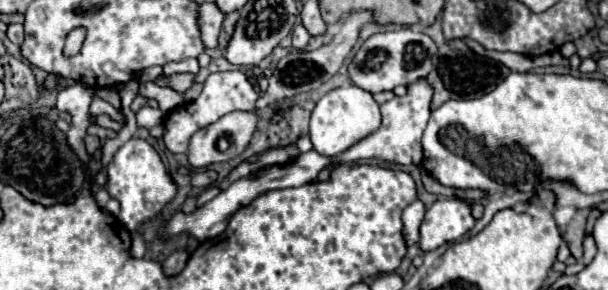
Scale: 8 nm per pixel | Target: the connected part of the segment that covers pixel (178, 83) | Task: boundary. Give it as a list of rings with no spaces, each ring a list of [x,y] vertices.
[[[180,73],[180,75],[172,75],[172,77],[162,75],[162,77],[156,79],[156,83],[158,83],[160,87],[170,87],[170,89],[174,89],[174,91],[178,91],[178,93],[184,93],[186,89],[192,87],[194,75],[192,75],[192,73]]]

